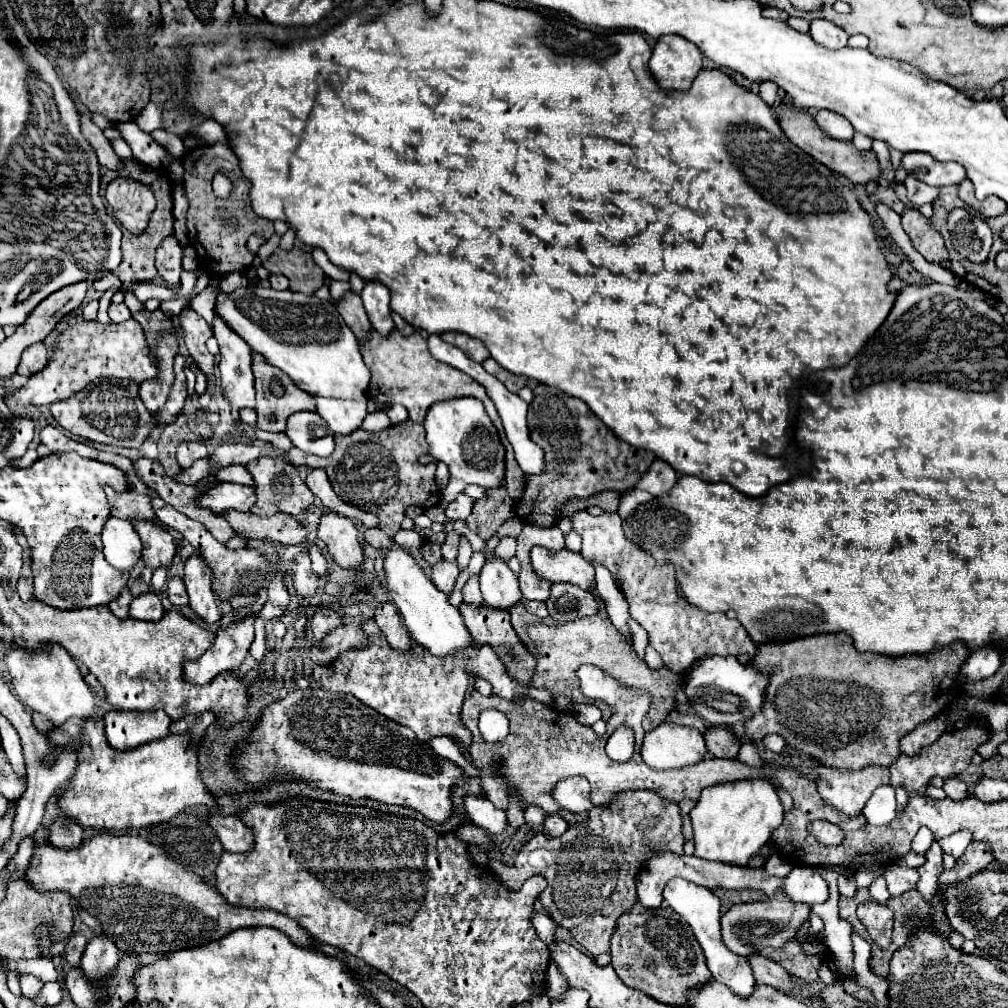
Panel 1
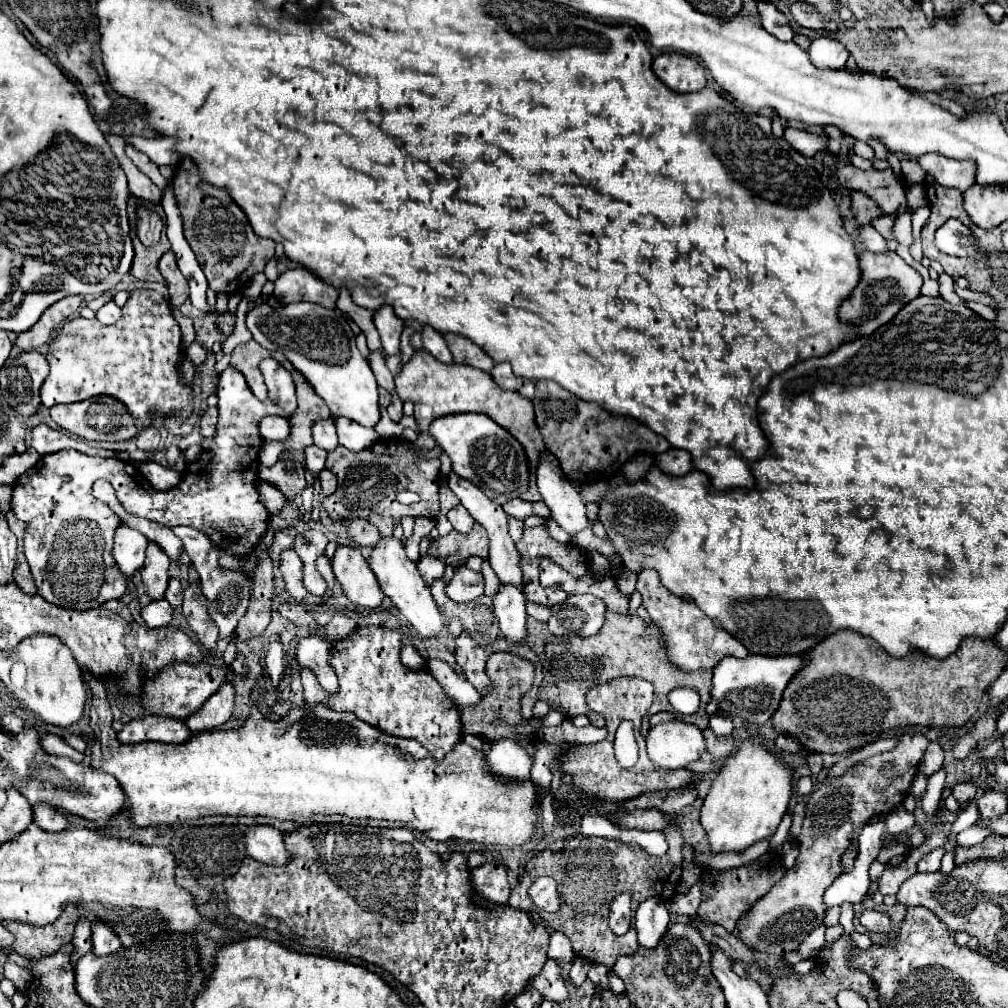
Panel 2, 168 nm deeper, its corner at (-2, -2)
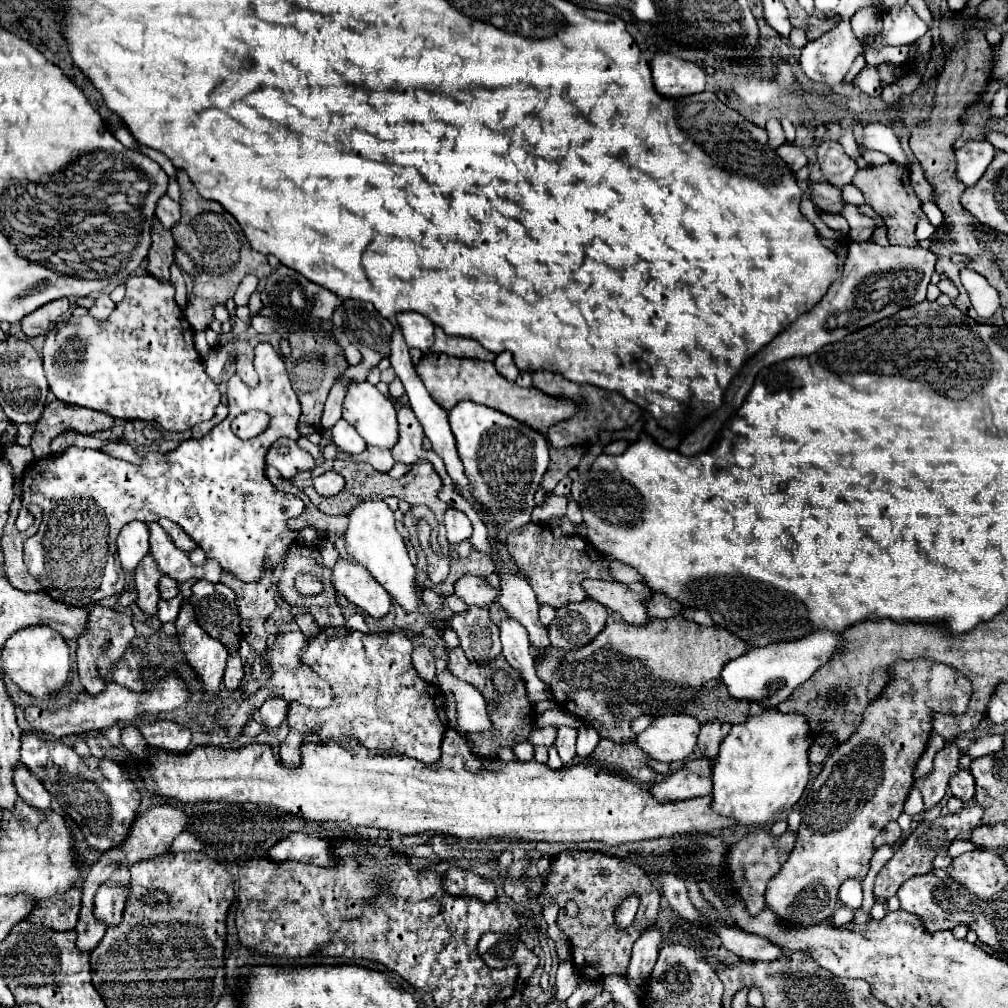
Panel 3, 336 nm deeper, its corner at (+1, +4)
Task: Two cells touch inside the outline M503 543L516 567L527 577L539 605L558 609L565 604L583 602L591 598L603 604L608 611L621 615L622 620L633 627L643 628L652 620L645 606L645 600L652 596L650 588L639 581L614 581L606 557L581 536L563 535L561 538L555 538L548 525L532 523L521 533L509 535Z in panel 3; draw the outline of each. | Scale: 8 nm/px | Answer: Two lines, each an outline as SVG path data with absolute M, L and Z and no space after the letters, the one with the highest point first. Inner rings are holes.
M532 523L521 533L509 535L503 543L516 567L527 577L539 605L549 605L558 609L565 604L583 602L588 599L588 593L582 588L586 579L614 581L606 557L579 535L555 538L548 525Z
M586 579L582 588L588 593L588 598L603 604L608 611L621 615L626 624L643 628L652 620L645 606L645 600L652 596L652 591L642 582Z

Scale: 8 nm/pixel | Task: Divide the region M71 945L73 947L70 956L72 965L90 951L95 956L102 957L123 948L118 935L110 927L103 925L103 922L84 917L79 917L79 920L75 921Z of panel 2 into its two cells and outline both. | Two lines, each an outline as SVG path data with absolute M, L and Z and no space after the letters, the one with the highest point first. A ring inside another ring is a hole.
M79 917L79 920L75 921L75 930L71 943L73 949L70 956L72 965L92 949L91 923L92 920L84 917Z
M92 920L91 923L92 954L97 957L116 953L123 948L118 935L110 927L103 925L103 922Z

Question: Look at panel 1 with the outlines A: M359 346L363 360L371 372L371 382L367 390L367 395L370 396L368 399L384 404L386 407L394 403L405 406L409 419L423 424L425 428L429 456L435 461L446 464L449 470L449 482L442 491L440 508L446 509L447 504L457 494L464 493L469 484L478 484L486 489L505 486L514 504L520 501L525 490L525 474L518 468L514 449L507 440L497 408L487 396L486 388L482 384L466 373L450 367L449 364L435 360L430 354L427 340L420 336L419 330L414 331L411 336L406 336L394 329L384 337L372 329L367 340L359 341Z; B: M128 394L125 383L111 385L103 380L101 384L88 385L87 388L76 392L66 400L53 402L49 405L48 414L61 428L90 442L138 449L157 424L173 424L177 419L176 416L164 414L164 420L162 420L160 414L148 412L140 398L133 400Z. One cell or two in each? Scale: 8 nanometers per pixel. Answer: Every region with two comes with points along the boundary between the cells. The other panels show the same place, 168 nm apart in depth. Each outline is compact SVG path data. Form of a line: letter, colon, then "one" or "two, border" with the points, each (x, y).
A: two, border (423, 423), (427, 410), (437, 401), (476, 397), (483, 404), (504, 446), (504, 485)
B: one

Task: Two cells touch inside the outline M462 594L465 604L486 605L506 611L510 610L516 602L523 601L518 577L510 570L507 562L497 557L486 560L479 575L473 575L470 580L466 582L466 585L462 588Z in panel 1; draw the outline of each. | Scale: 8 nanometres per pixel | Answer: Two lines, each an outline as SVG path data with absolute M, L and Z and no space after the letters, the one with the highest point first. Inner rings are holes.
M501 558L487 559L478 577L480 591L486 606L508 611L516 602L523 601L518 577L510 570L507 562L504 562Z
M473 575L466 585L462 588L463 601L465 604L485 605L483 596L479 587L479 577Z

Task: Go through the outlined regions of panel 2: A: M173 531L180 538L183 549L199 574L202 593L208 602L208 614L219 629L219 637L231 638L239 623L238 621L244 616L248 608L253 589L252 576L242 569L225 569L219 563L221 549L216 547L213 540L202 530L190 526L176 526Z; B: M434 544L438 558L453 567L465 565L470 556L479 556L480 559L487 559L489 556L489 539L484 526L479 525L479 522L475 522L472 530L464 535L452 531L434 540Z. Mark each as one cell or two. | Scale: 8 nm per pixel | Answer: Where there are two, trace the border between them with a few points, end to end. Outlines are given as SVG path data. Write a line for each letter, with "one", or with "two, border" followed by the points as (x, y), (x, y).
A: one
B: one

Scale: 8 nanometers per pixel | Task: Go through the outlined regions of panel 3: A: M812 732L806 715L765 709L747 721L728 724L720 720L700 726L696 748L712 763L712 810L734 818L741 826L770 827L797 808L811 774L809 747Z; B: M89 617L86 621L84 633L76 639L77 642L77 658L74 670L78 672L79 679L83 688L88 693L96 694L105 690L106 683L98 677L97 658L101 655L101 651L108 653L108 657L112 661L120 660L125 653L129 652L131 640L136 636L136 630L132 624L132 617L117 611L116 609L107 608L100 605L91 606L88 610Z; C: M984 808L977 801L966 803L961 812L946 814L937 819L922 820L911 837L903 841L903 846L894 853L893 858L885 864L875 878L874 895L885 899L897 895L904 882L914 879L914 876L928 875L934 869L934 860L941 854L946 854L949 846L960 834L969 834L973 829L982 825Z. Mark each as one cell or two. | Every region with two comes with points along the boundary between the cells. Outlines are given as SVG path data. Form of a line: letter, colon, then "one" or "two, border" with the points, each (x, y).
A: two, border (732, 725), (720, 741), (719, 749), (713, 762)
B: one
C: one

